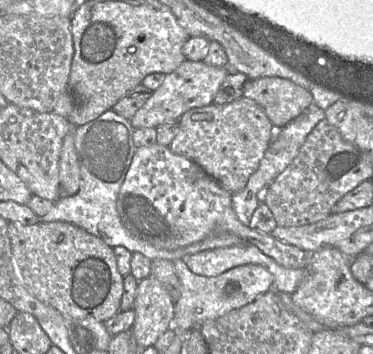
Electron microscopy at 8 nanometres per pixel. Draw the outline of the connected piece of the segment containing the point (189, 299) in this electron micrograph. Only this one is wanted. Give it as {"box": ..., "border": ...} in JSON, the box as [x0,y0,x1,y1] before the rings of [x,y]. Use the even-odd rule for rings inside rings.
{"box":[172,259,273,332],"border":[[[182,259],[172,262],[181,285],[180,295],[174,302],[173,327],[178,332],[199,329],[204,322],[253,302],[273,287],[273,275],[261,265],[238,266],[218,276],[204,277],[192,273]]]}

